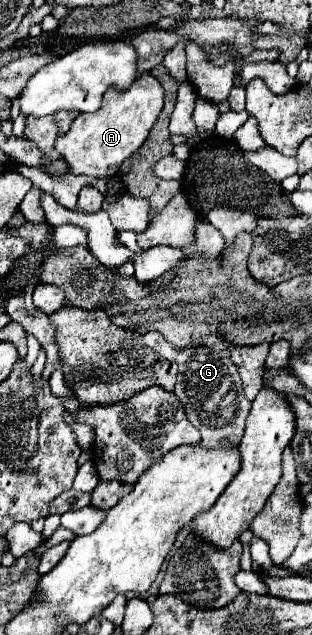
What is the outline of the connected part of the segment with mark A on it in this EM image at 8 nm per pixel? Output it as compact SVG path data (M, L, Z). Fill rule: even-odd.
M142 73L136 83L132 83L130 91L108 89L102 107L96 113L80 113L72 121L68 133L56 139L56 149L68 161L74 175L112 177L118 173L124 159L140 149L162 111L162 103L164 89L160 87L160 81L150 73Z

